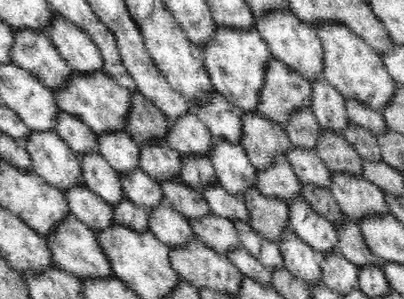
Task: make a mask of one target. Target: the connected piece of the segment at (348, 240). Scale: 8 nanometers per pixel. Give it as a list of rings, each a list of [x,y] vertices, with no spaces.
[[[346,215],[346,222],[342,227],[337,228],[338,233],[338,250],[352,264],[359,266],[384,266],[384,259],[380,259],[370,250],[370,247],[364,240],[364,235],[360,230],[359,224],[353,218]]]

